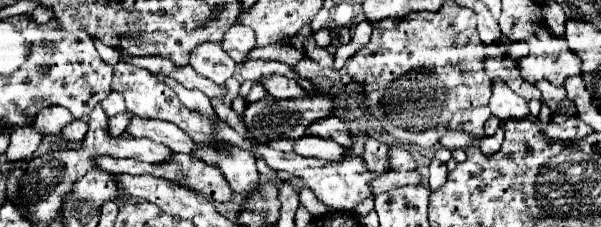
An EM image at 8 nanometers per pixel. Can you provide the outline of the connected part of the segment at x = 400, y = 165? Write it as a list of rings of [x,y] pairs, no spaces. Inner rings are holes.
[[[390,146],[388,148],[388,162],[390,162],[390,168],[396,172],[408,172],[408,170],[416,168],[416,160],[402,146]]]

